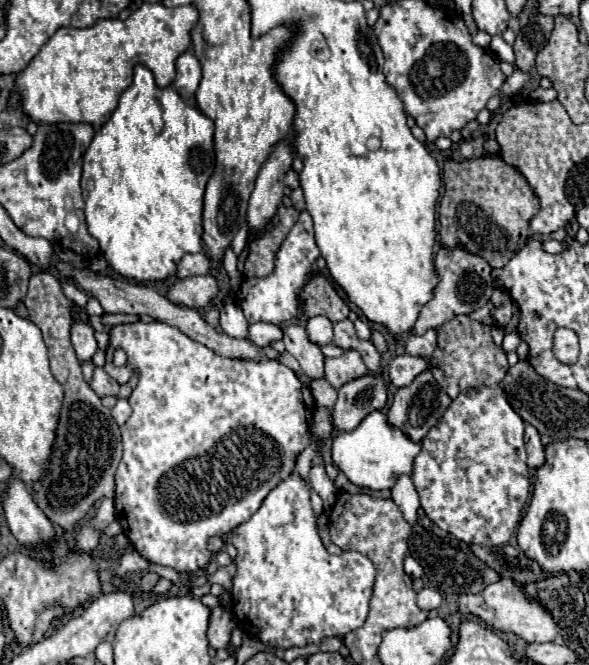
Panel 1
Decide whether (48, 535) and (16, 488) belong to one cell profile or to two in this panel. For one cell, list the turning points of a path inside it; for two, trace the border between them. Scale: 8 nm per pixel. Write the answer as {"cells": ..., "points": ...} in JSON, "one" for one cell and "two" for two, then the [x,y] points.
{"cells":"one","points":[[32,512]]}

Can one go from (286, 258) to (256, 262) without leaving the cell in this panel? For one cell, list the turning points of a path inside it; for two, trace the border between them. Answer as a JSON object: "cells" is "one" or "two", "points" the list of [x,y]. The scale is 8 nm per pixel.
{"cells":"two","points":[[244,278],[265,278],[272,274],[275,268],[276,254],[282,242],[288,236],[291,227],[296,222]]}

